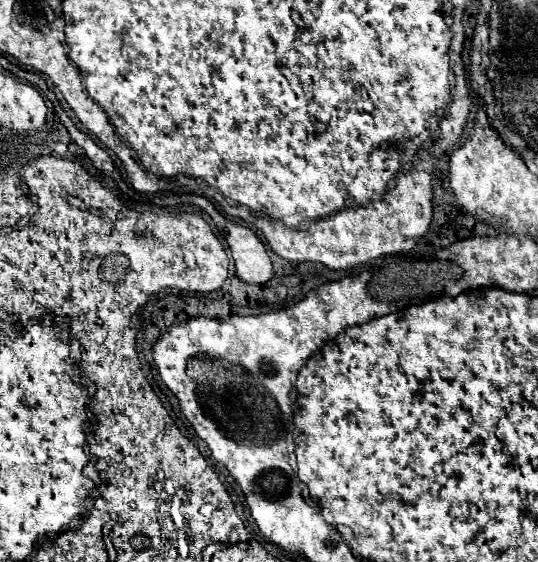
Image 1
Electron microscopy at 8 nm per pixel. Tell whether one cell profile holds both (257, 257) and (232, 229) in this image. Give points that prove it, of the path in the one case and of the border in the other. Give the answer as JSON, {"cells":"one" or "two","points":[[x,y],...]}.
{"cells":"one","points":[[247,246]]}

